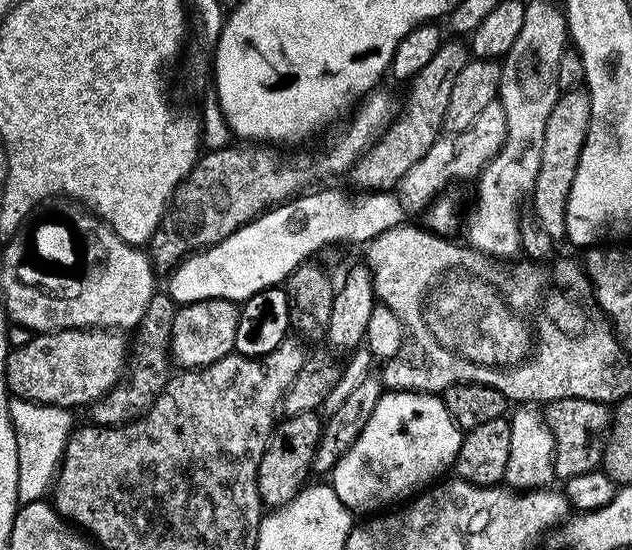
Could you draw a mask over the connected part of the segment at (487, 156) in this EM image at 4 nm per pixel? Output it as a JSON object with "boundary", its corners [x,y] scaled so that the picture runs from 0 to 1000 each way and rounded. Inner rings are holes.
{"boundary":[[[788,182],[769,191],[756,207],[755,218],[742,225],[742,233],[722,244],[703,242],[685,262],[685,269],[679,269],[679,276],[666,284],[666,291],[660,291],[660,298],[653,298],[647,313],[641,313],[638,329],[631,333],[628,345],[639,376],[650,380],[652,375],[653,380],[668,384],[684,362],[709,344],[712,331],[726,331],[731,324],[750,325],[774,298],[774,291],[786,284],[801,245],[799,196]]]}

